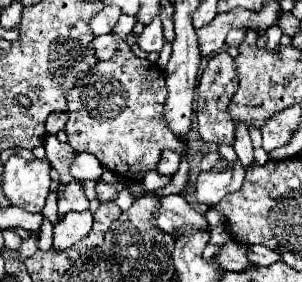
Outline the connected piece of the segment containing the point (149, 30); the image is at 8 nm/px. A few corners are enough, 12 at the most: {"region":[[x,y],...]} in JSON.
{"region":[[155,17],[139,35],[139,47],[161,51],[163,25]]}

